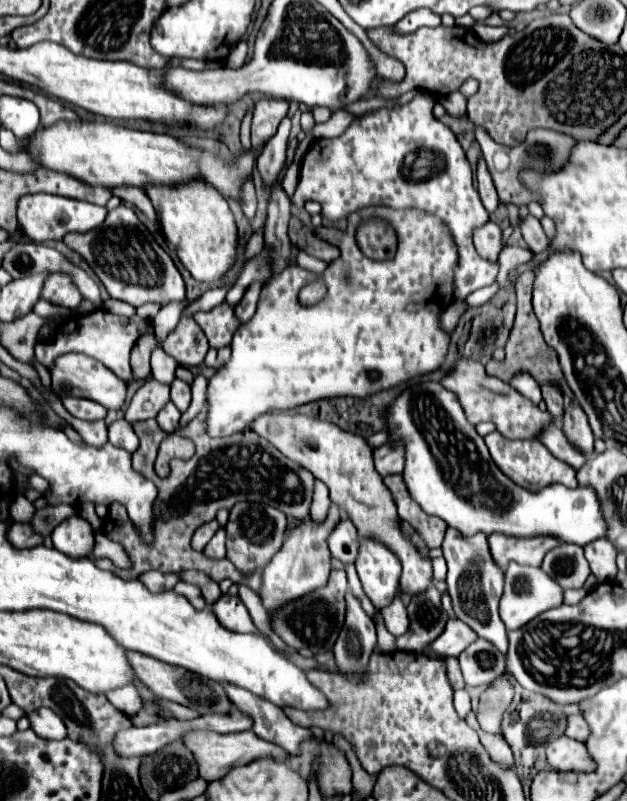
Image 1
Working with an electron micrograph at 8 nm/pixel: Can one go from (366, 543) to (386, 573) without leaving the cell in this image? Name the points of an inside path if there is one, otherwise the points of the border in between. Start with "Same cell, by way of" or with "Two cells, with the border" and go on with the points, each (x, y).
Same cell, by way of (383, 562)

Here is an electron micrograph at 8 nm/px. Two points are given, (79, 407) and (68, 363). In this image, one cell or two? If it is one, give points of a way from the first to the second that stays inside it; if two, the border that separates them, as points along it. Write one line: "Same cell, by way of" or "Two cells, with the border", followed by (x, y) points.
Two cells, with the border (60, 399), (66, 395), (88, 398), (89, 400), (99, 402), (108, 411)

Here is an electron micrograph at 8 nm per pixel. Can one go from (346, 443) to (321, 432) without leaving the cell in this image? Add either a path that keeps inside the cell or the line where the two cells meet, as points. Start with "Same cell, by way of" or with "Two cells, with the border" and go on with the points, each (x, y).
Same cell, by way of (335, 437)

